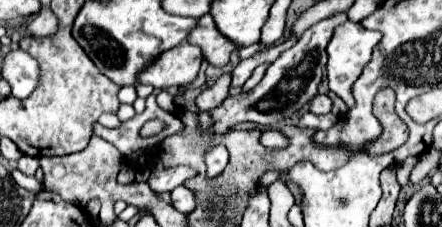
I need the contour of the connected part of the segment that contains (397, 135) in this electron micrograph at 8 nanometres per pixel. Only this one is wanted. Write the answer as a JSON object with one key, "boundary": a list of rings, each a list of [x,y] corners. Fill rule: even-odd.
{"boundary":[[[385,90],[385,92],[387,94],[377,94],[375,102],[373,102],[373,114],[379,118],[383,132],[375,142],[365,144],[363,150],[369,156],[395,150],[397,146],[401,146],[407,140],[407,134],[409,134],[405,122],[401,122],[395,114],[395,92],[393,90]],[[385,98],[391,98],[391,100],[385,100]],[[385,102],[387,102],[387,108],[383,108]]]}

